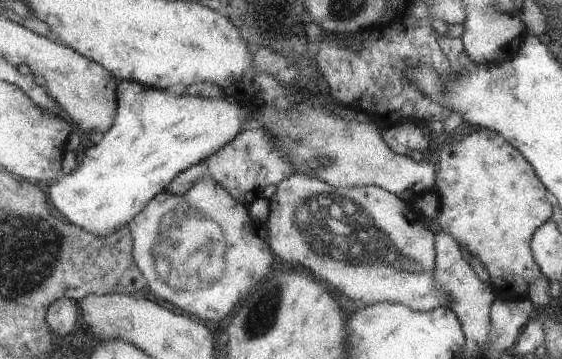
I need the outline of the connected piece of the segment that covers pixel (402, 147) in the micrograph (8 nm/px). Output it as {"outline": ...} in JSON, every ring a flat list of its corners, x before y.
{"outline":[[402,120,391,128,385,128,384,139,396,153,410,156,415,151,425,154,431,147,427,125,414,120]]}

